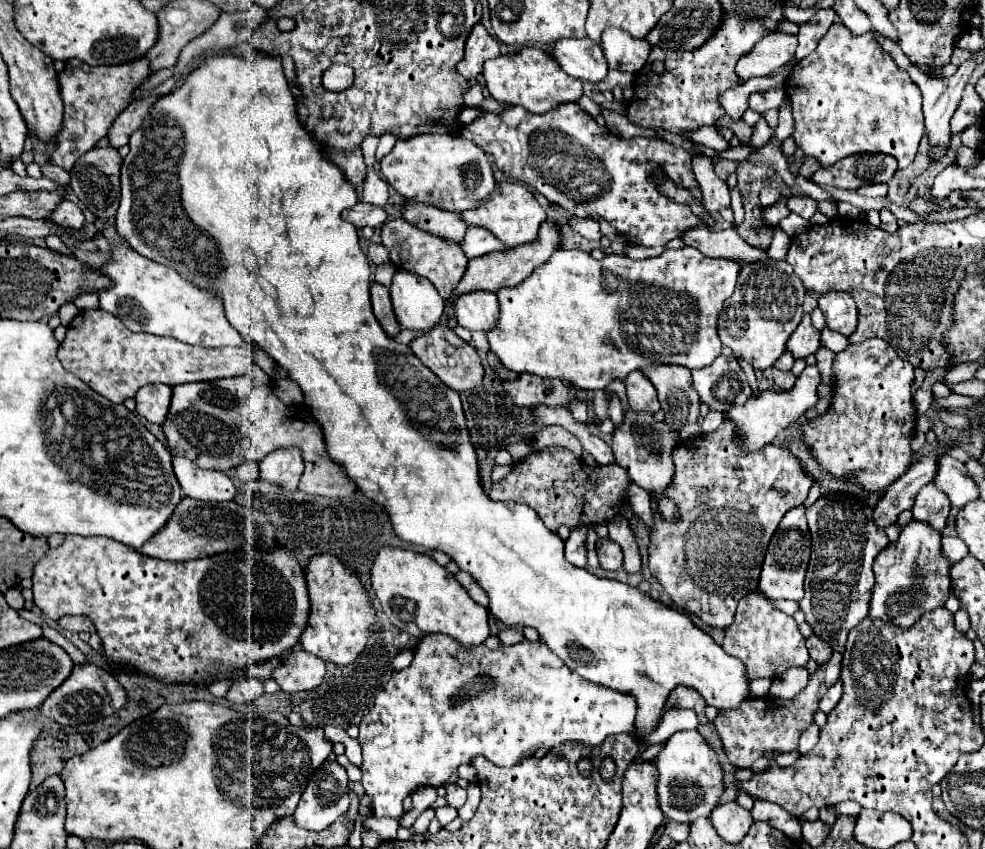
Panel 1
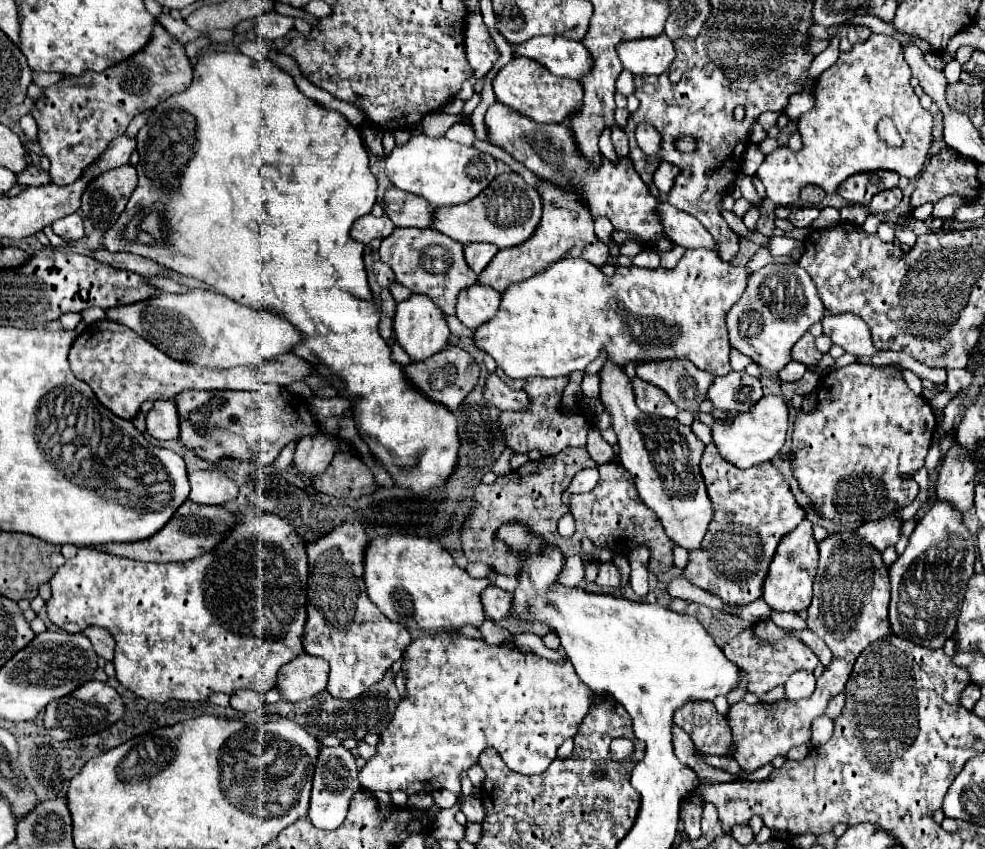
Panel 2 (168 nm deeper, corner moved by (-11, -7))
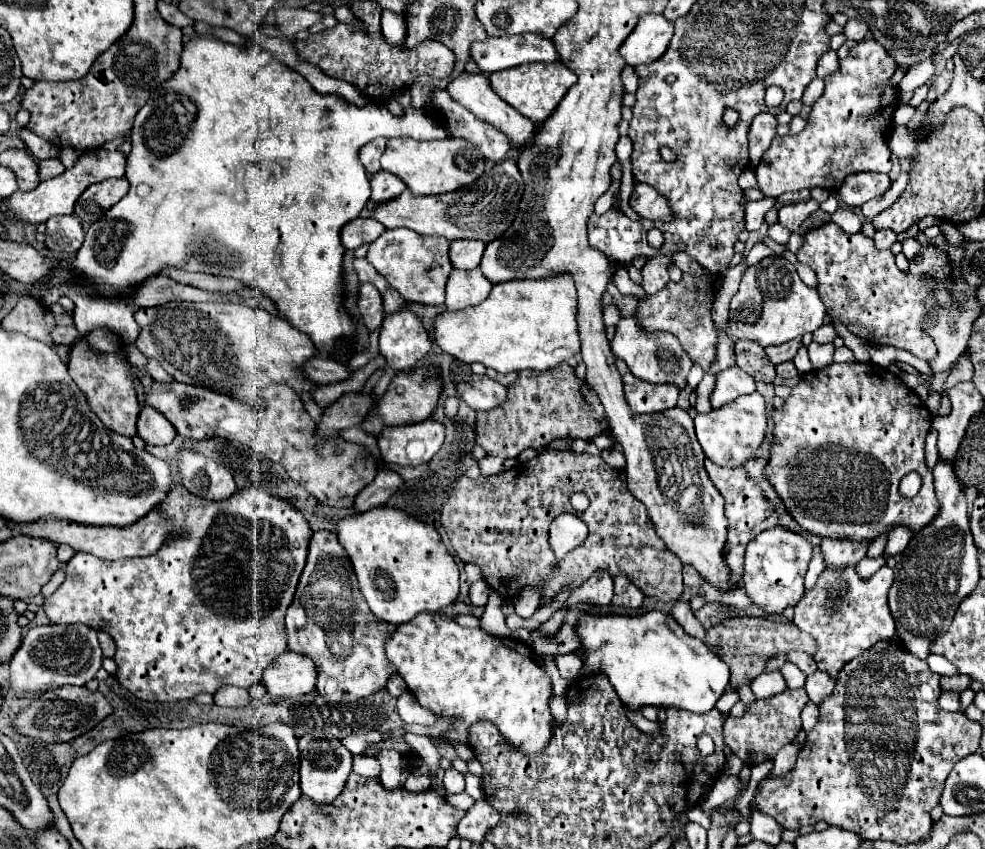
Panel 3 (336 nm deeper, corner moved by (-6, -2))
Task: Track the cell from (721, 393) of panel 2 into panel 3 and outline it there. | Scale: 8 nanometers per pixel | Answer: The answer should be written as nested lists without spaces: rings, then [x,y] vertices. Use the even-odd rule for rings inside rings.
[[[729,367],[717,375],[717,385],[715,385],[711,403],[713,407],[721,407],[745,393],[755,393],[753,377],[741,371],[739,367]]]

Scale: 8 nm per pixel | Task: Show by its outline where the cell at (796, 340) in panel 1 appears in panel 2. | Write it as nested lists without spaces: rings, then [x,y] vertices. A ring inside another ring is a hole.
[[[806,332],[806,334],[796,342],[796,346],[794,346],[794,350],[792,350],[792,360],[798,360],[798,362],[802,362],[802,364],[806,364],[806,366],[820,362],[820,358],[822,358],[824,354],[818,352],[814,340],[816,340],[816,338],[814,338],[810,332]]]

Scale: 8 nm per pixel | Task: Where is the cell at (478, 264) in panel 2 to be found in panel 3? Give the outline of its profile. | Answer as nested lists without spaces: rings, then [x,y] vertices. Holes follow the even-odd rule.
[[[451,241],[449,259],[455,269],[475,269],[479,267],[485,243],[483,241]]]

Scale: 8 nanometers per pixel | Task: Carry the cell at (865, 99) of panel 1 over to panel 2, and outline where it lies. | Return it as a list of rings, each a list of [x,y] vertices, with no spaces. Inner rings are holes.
[[[872,34],[866,42],[854,44],[850,52],[840,52],[838,60],[824,70],[814,84],[814,108],[806,114],[800,116],[798,120],[798,132],[802,134],[802,150],[792,152],[788,148],[780,150],[780,156],[774,156],[770,152],[762,166],[758,168],[758,178],[762,180],[766,188],[766,196],[778,204],[778,206],[788,206],[798,200],[800,190],[806,184],[818,184],[824,192],[836,192],[840,182],[844,182],[848,176],[858,174],[858,172],[868,172],[868,170],[894,170],[904,178],[916,178],[924,164],[930,158],[930,146],[934,142],[932,138],[932,114],[930,110],[922,108],[920,98],[916,96],[914,88],[910,86],[910,66],[906,64],[902,56],[900,42],[892,36],[884,34]],[[882,116],[890,116],[902,134],[904,144],[900,148],[890,148],[886,146],[878,134],[876,134],[876,124]]]

